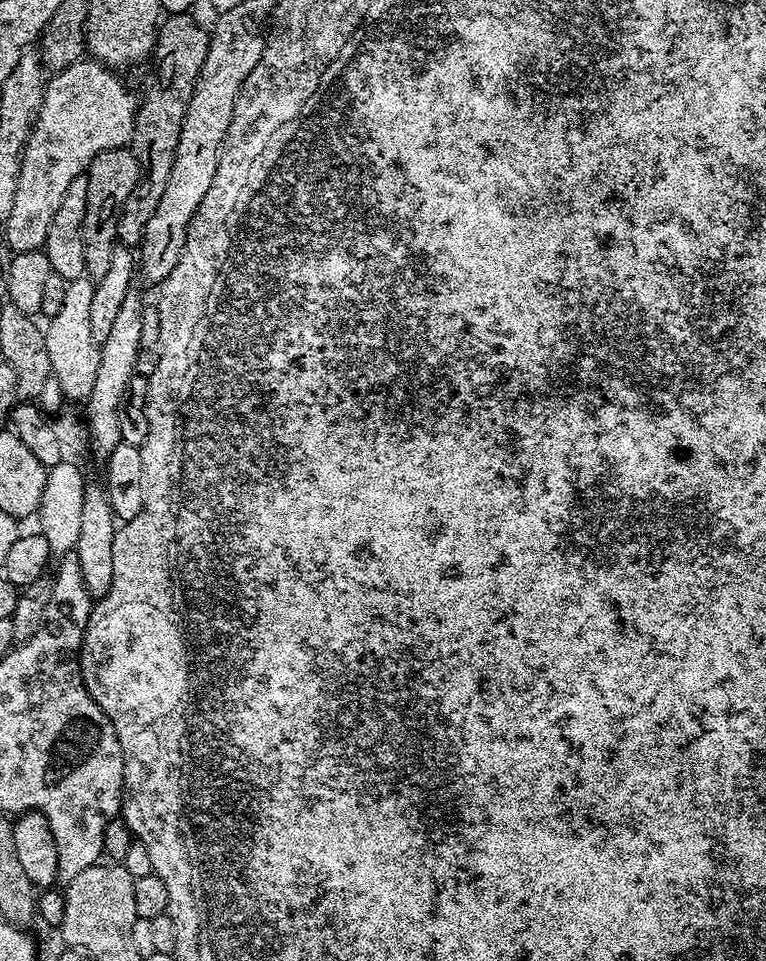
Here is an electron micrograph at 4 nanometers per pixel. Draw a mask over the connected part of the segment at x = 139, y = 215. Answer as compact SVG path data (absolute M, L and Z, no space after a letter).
M192 14L169 15L156 33L156 77L149 82L144 96L142 92L130 145L140 167L140 177L120 211L116 235L119 243L139 245L140 239L144 237L146 222L150 222L154 210L158 210L162 190L166 190L166 178L170 178L170 166L174 166L178 138L182 134L182 122L186 118L186 106L202 70L202 62L206 62L209 39L209 29L203 28Z

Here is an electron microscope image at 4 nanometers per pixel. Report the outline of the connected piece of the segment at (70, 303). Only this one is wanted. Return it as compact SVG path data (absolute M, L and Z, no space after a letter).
M87 278L67 281L64 295L58 300L61 308L53 314L52 321L43 329L52 376L61 387L65 401L68 402L87 401L90 390L94 390L94 378L98 378L100 345L94 342L90 331L90 301L93 298L93 281Z

